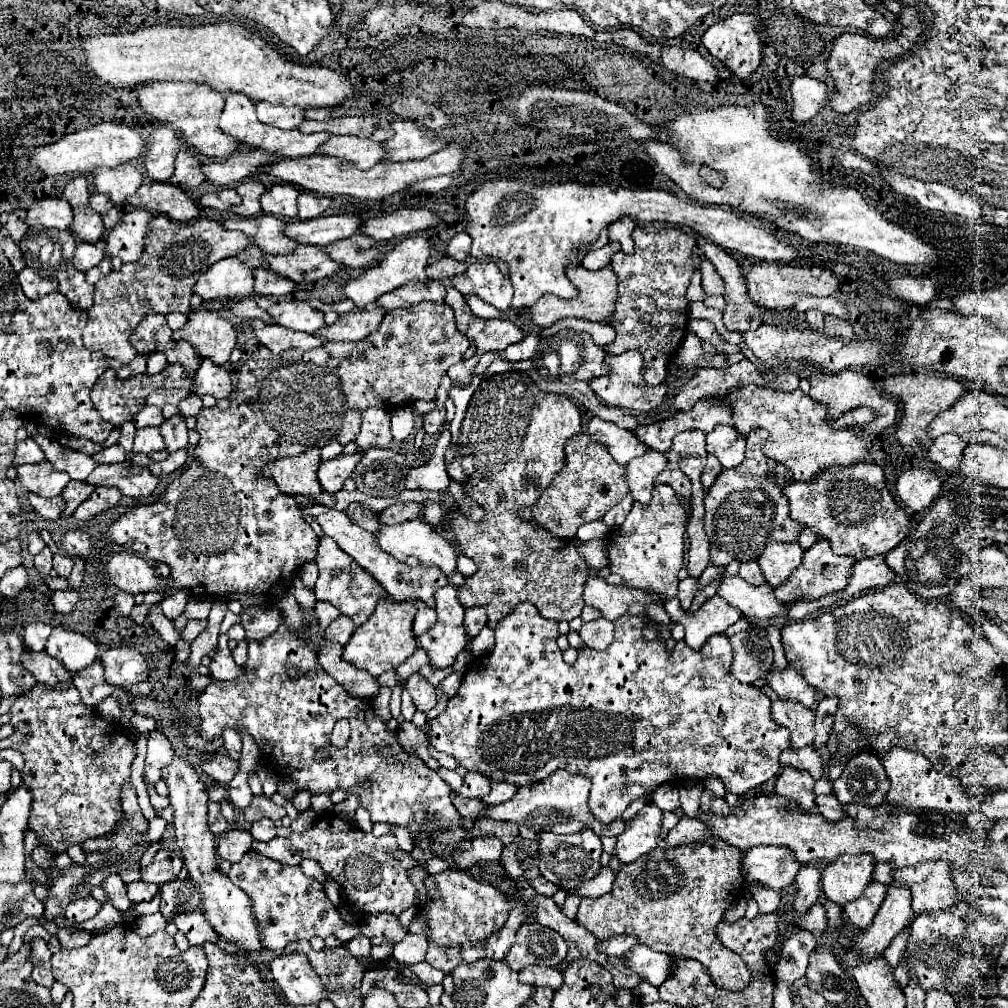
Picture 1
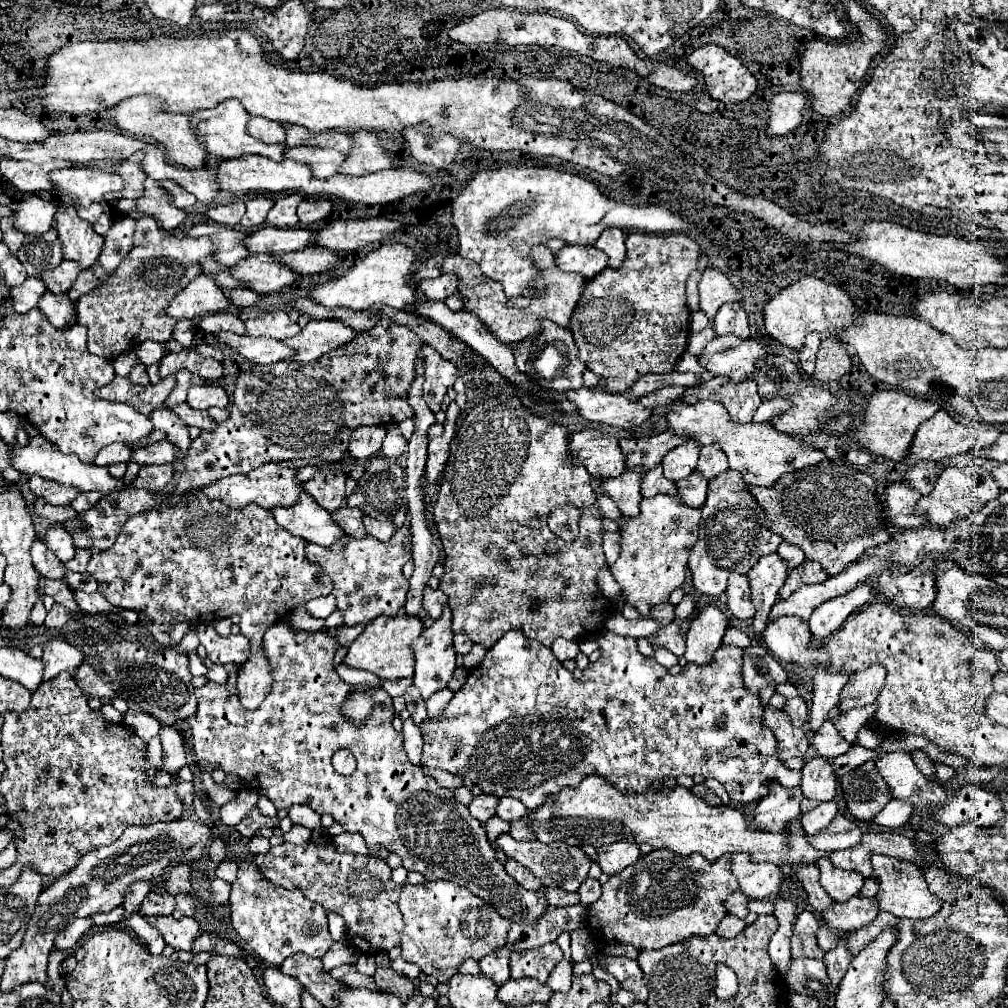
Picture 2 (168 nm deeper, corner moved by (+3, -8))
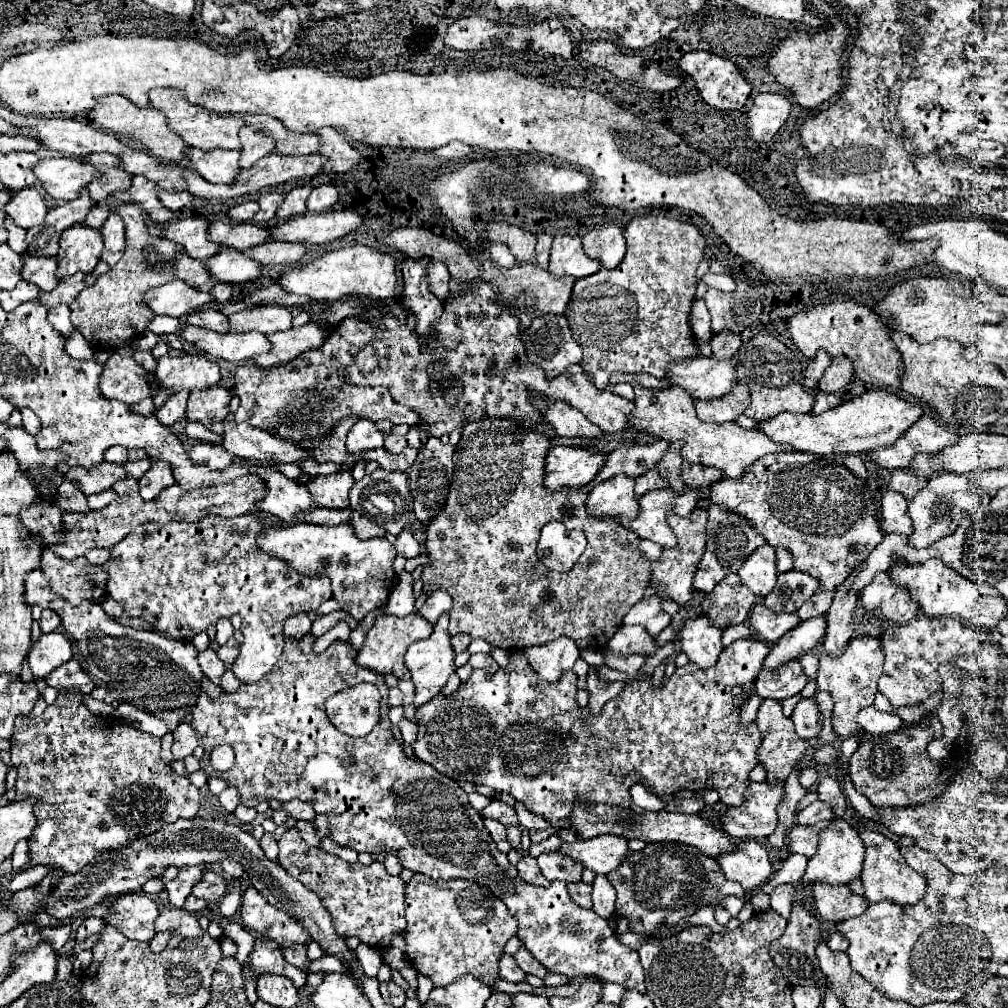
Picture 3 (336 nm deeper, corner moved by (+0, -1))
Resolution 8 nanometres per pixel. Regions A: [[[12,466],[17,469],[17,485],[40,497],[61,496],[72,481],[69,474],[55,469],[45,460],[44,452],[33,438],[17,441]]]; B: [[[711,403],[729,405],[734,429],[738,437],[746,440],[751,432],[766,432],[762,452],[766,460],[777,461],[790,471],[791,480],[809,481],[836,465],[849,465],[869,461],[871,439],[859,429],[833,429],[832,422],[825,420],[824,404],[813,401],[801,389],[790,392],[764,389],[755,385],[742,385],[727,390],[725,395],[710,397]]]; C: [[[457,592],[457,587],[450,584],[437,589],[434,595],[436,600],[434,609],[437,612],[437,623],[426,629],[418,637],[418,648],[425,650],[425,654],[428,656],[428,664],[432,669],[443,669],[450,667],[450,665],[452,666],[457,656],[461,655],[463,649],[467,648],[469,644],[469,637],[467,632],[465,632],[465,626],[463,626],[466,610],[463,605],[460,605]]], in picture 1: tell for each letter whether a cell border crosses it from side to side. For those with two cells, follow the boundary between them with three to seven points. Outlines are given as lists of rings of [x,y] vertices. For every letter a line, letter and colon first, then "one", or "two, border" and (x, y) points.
A: two, border (44, 460), (20, 464), (16, 468)
B: one
C: one

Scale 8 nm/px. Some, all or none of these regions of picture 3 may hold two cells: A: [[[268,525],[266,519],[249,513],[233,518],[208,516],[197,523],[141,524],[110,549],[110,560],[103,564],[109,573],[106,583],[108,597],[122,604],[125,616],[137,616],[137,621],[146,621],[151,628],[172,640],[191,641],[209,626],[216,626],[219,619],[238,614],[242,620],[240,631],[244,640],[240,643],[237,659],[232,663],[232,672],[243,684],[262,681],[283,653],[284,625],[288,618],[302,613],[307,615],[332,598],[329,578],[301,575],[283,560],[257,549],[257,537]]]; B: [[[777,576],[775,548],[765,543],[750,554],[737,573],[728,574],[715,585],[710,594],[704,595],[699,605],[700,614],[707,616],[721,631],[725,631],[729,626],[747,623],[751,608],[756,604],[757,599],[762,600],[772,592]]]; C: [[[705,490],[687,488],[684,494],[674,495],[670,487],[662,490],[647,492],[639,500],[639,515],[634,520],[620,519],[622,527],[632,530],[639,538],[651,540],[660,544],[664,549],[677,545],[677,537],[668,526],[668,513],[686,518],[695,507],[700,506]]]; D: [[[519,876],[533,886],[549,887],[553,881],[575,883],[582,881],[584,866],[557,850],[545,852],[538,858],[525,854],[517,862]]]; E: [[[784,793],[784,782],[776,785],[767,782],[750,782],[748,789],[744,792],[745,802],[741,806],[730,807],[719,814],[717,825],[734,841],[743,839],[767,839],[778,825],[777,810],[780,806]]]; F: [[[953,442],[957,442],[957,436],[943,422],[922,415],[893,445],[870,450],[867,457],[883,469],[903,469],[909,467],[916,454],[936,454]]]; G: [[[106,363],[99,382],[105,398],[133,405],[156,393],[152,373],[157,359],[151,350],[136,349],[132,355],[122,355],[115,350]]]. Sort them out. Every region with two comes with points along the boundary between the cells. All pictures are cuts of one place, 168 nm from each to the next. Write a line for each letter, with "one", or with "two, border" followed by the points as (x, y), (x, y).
A: one
B: two, border (737, 573), (736, 575), (740, 581), (758, 598)
C: one
D: two, border (536, 858), (540, 871), (550, 882)
E: one
F: one
G: two, border (132, 355), (140, 365), (152, 372)

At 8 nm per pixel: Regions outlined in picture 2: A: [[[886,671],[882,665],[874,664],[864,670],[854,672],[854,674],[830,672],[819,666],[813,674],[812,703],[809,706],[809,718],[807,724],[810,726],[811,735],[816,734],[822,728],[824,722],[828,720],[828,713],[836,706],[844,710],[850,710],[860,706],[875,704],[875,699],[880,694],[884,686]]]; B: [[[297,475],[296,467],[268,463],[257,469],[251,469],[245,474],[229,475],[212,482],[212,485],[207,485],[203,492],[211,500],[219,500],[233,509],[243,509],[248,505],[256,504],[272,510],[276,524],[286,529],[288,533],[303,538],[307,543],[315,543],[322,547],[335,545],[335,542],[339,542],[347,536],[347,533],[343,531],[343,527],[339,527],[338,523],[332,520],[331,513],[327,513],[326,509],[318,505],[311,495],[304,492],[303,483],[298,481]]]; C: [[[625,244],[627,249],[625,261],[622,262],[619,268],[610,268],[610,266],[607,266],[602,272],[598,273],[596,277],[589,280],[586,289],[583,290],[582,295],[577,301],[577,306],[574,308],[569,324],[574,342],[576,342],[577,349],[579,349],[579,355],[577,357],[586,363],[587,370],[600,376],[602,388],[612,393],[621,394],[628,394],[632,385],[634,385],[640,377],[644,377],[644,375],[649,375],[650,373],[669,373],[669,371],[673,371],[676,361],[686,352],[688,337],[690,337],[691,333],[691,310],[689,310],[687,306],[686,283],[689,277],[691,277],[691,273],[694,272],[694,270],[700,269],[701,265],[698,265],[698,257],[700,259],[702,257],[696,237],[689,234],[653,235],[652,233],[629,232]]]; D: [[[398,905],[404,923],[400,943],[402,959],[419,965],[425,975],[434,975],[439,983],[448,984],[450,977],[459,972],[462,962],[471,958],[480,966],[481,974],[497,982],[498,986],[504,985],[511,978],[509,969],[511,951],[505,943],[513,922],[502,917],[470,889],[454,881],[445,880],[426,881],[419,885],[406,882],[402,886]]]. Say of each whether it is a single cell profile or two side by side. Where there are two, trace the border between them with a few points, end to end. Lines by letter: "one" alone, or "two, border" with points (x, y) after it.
A: two, border (849, 674), (848, 679), (839, 692), (839, 705)
B: two, border (303, 492), (293, 505), (276, 506), (270, 509)
C: one
D: two, border (504, 946), (502, 945), (489, 952), (477, 962)

